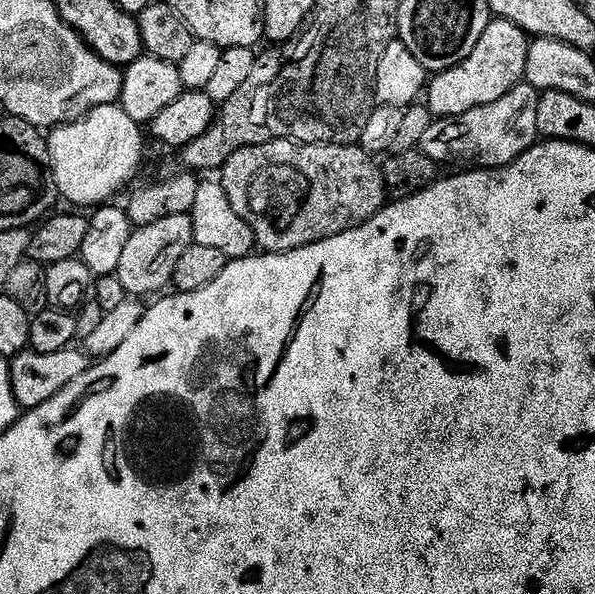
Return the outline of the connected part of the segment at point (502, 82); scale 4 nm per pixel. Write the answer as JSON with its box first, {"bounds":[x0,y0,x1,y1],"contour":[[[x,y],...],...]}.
{"bounds":[426,17,529,119],"contour":[[[493,17],[472,55],[453,70],[445,70],[427,83],[426,105],[433,119],[457,118],[474,108],[494,104],[512,93],[514,87],[525,81],[529,45],[529,35],[523,30],[504,18]]]}

